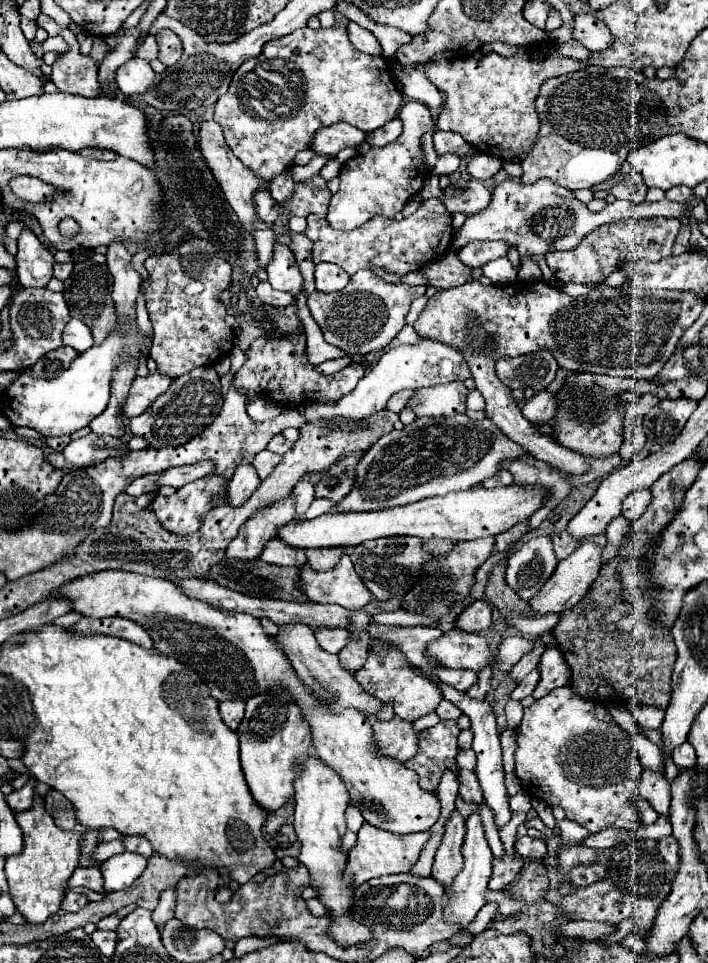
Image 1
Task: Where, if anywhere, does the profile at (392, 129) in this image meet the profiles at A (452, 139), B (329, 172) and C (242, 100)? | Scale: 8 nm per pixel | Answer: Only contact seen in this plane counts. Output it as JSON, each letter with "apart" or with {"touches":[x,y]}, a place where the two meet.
{"A":"apart","B":"apart","C":{"touches":[382,125]}}

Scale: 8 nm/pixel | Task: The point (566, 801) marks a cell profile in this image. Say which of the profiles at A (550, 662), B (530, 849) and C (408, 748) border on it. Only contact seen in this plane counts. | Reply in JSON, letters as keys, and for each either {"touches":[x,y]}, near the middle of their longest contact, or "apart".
{"A":{"touches":[552,690]},"B":"apart","C":"apart"}

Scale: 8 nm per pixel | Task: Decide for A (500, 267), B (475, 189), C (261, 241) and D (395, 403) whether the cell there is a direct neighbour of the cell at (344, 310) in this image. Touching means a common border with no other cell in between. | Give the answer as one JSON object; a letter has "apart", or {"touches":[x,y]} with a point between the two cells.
{"A":"apart","B":"apart","C":"apart","D":"apart"}

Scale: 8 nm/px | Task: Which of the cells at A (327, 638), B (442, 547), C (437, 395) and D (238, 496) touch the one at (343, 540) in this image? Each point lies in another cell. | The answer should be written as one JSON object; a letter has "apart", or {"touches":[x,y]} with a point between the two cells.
{"A":"apart","B":{"touches":[440,538]},"C":"apart","D":"apart"}

